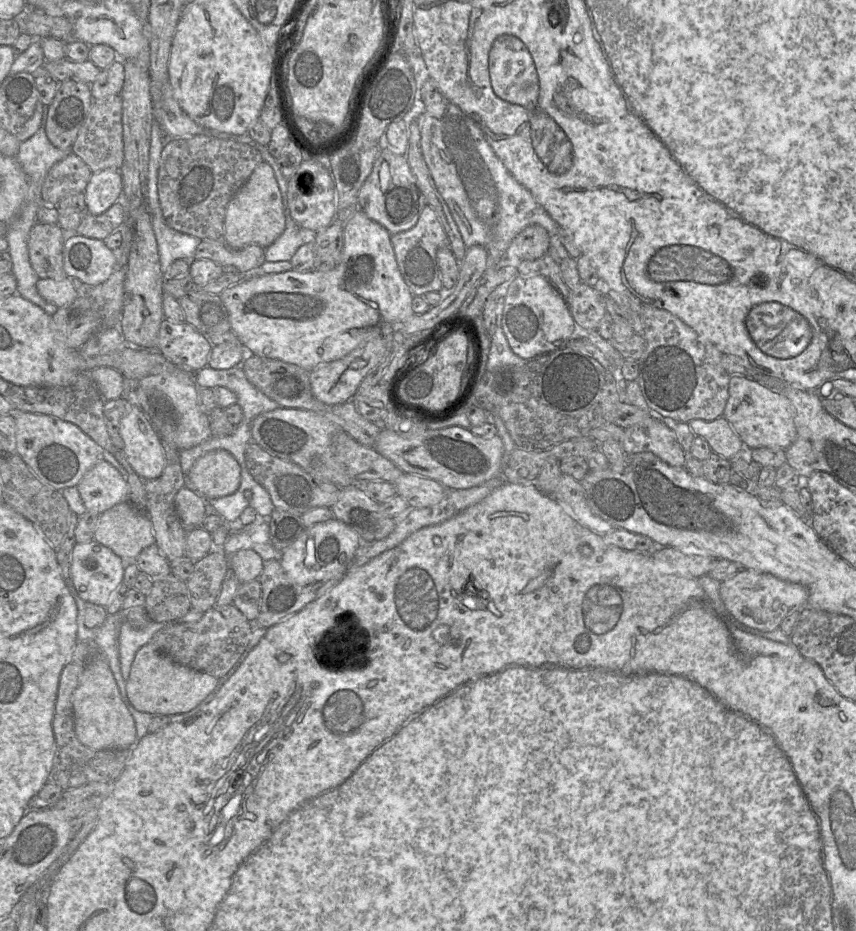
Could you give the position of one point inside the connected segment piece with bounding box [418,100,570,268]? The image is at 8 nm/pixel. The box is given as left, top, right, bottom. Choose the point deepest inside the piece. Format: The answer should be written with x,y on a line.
490,208

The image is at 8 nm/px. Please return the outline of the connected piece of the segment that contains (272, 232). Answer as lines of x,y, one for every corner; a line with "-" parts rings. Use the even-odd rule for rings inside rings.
262,161
227,205
224,221
225,243
232,249
253,244
266,249
284,232
285,221
282,197
274,171
267,162

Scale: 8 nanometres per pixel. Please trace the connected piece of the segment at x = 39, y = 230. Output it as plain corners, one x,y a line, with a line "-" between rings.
36,222
30,230
28,253
30,264
41,279
67,277
63,268
66,232
58,225

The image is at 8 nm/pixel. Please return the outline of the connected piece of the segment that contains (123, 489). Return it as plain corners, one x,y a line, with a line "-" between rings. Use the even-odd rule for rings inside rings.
99,459
76,487
87,511
98,515
129,501
127,480
104,459

